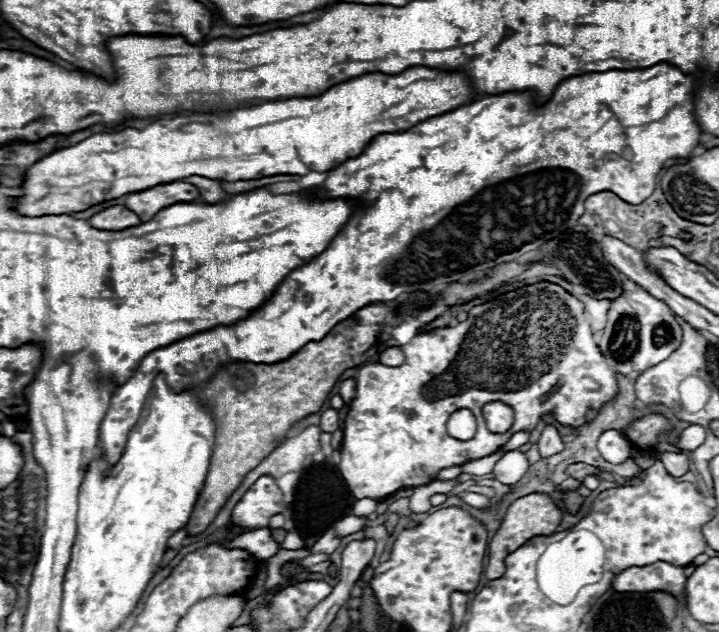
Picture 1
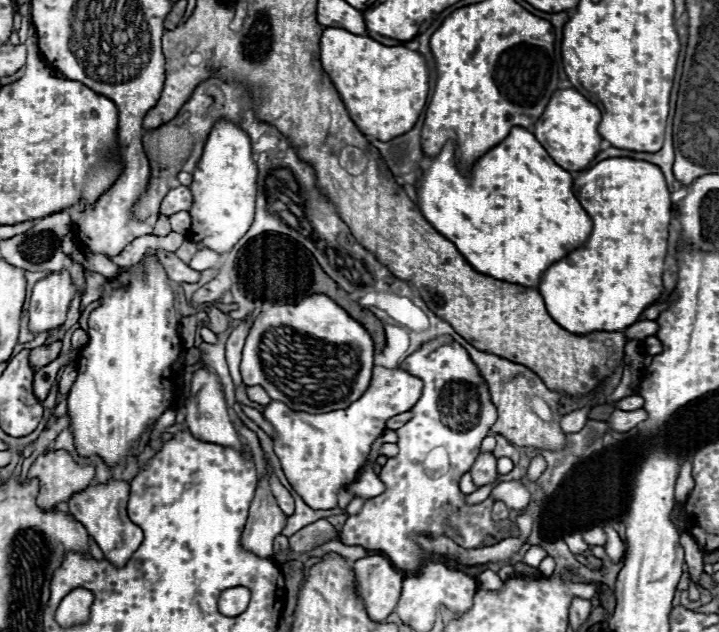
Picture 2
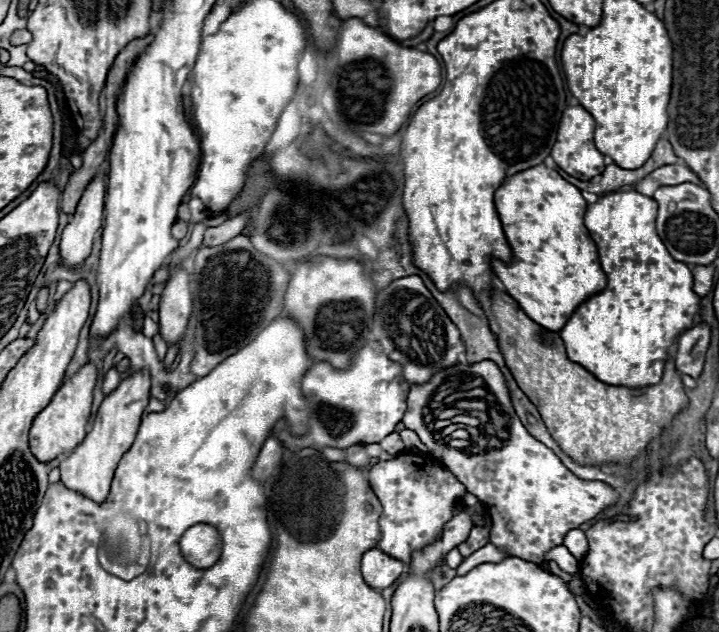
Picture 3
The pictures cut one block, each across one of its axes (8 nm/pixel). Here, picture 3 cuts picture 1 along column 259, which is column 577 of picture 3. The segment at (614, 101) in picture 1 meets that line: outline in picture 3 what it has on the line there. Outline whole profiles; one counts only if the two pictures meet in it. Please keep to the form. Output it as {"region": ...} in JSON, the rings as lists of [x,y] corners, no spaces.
{"region":[[[636,190],[608,192],[586,210],[584,224],[598,246],[600,264],[608,274],[608,284],[600,294],[588,298],[576,308],[572,318],[560,330],[560,336],[572,362],[584,366],[600,382],[612,386],[642,388],[660,382],[664,364],[670,356],[670,346],[674,346],[678,336],[692,328],[696,316],[700,316],[700,296],[692,290],[692,272],[688,266],[682,266],[682,262],[670,258],[670,252],[654,230],[656,212],[658,204]]]}

